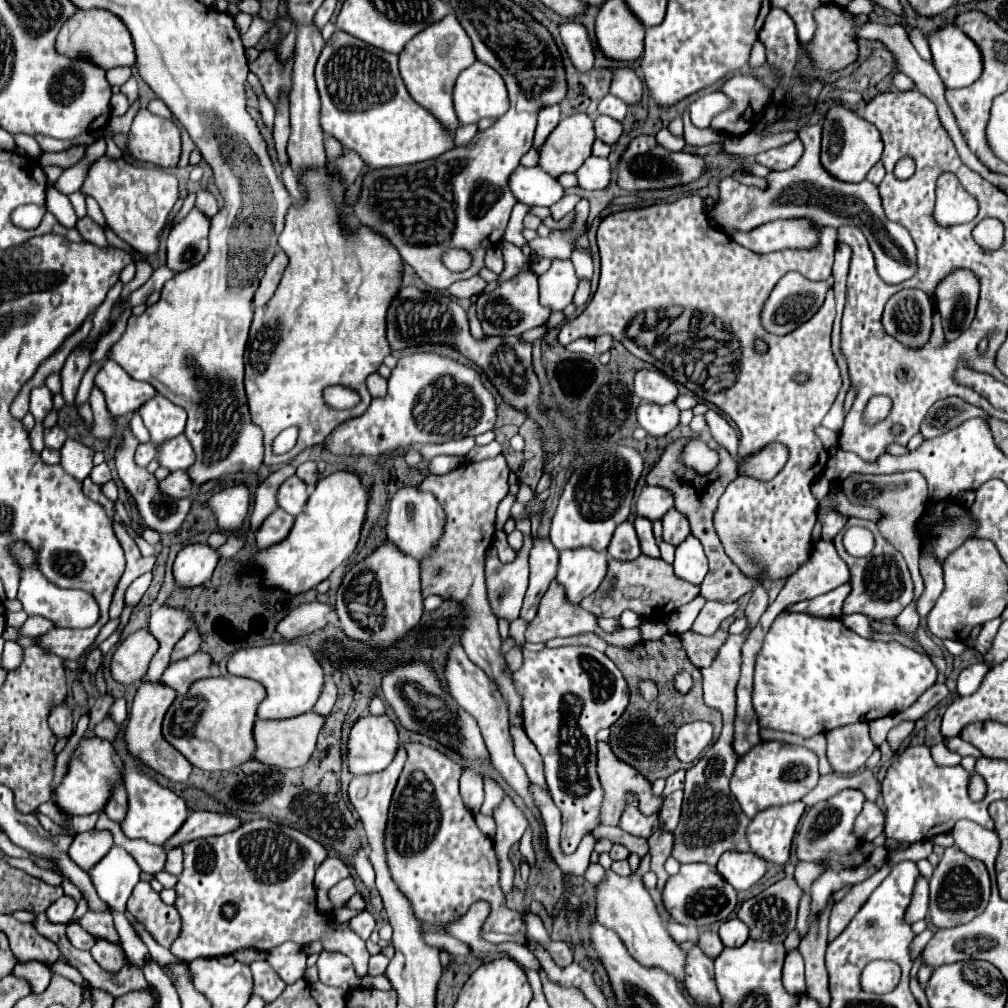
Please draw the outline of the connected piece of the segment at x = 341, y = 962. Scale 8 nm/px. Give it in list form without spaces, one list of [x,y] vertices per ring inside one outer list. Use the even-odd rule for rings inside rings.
[[[322,951],[318,959],[320,981],[330,987],[340,987],[346,991],[360,987],[360,977],[356,977],[352,961],[338,951]]]

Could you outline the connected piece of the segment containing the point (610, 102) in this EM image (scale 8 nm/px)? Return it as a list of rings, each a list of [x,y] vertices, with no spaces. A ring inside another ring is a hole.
[[[606,95],[606,97],[600,101],[600,105],[598,105],[598,113],[600,113],[600,115],[610,115],[610,117],[622,121],[624,115],[626,115],[626,103],[620,101],[620,99],[614,97],[614,95]]]

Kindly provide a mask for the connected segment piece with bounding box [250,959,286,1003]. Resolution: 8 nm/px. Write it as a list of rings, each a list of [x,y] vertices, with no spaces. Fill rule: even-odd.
[[[254,961],[250,969],[254,975],[254,993],[260,995],[266,1003],[274,1001],[284,991],[286,983],[280,977],[276,977],[276,971],[268,965],[268,961]]]

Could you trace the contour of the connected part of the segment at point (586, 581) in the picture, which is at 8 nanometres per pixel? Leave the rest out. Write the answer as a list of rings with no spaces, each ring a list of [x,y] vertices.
[[[572,549],[560,553],[556,583],[564,589],[566,601],[578,605],[584,597],[596,591],[606,575],[608,551]]]

